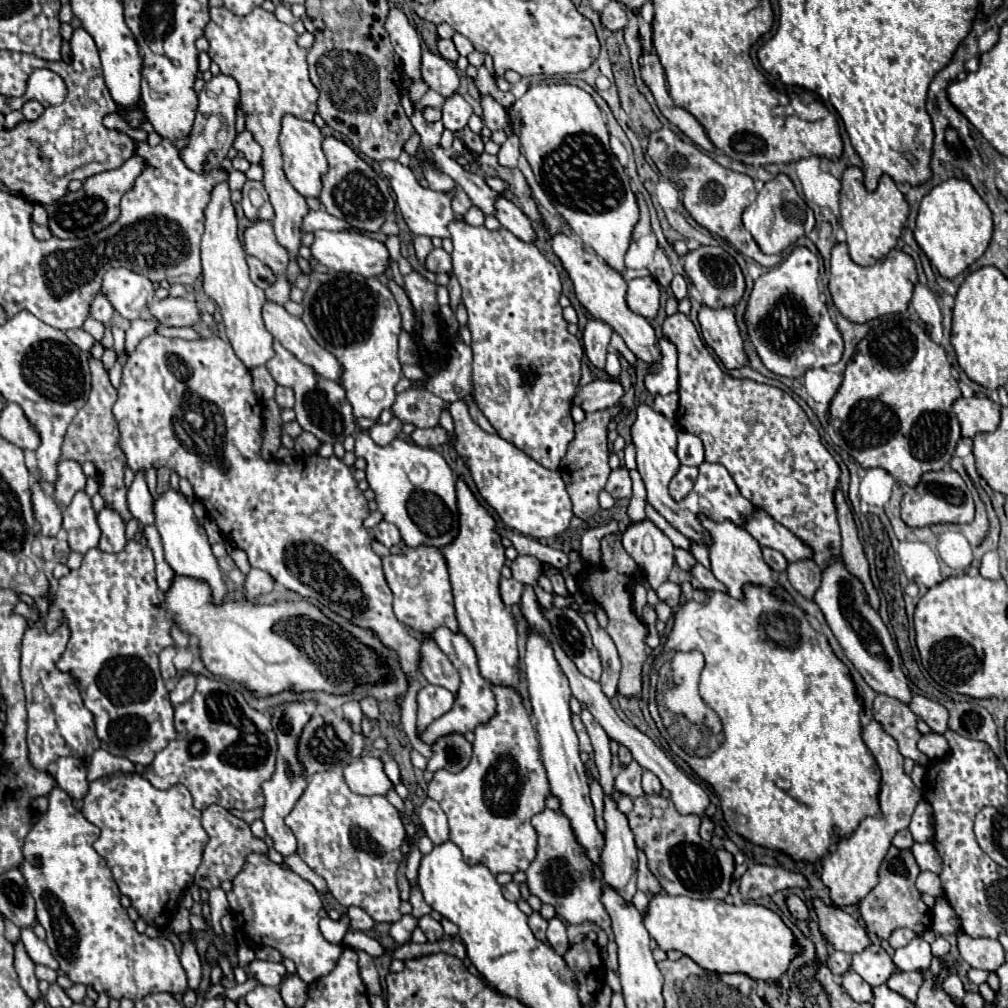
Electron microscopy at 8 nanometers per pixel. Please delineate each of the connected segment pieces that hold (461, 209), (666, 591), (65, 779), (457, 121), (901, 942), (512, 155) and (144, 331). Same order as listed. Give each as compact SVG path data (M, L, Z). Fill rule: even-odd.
M458 187L456 189L456 195L452 197L452 209L454 209L454 213L460 217L460 215L464 215L470 209L470 205L472 205L470 197L464 193L462 187Z
M672 581L662 583L662 585L656 589L656 595L658 595L664 603L668 603L670 607L674 607L674 605L678 605L678 599L680 599L680 585L678 585L678 583L672 583Z
M60 757L56 761L56 773L54 773L58 787L64 789L72 799L82 799L88 791L88 779L86 779L86 767L82 759L76 757Z
M452 95L452 99L446 99L442 105L442 111L444 111L442 123L452 133L464 129L472 115L472 107L470 107L470 103L466 103L466 99L462 95Z
M896 929L896 931L892 931L892 935L886 941L892 949L898 949L898 947L904 947L914 937L916 937L916 933L910 929Z
M514 123L514 135L508 137L508 141L500 147L500 153L498 153L498 163L502 167L508 167L508 169L516 169L518 165L518 157L520 157L520 143L518 143L518 125Z
M140 319L132 321L132 327L126 331L126 347L124 347L126 355L130 355L134 351L134 347L140 343L140 339L144 339L150 333L154 333L156 325L158 323L154 319L150 319L150 321L140 321Z

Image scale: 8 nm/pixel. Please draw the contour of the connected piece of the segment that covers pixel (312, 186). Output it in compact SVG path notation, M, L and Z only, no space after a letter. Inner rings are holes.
M292 115L284 117L282 133L280 133L280 149L284 155L284 173L286 173L286 179L292 183L292 187L302 197L316 197L316 199L320 197L322 175L328 171L328 161L322 153L322 141L324 141L324 135L320 133L320 129L314 123L296 119Z

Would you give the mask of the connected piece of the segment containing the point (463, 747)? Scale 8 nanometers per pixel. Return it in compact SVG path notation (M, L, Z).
M450 733L436 739L432 745L432 757L428 759L428 771L446 769L450 773L460 773L472 759L472 743L464 739L462 733Z

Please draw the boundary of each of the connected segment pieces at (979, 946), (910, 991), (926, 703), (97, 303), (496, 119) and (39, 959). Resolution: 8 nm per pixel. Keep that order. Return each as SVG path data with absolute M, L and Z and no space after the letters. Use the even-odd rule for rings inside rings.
M960 931L956 939L958 939L958 951L962 959L974 969L996 971L1006 961L1004 949L998 939L988 939L988 937L974 939L964 931Z
M918 969L918 971L910 971L910 973L894 973L890 979L888 979L888 987L896 993L900 993L902 997L906 997L908 1001L916 1001L916 995L920 991L920 985L924 983L924 973Z
M914 695L910 701L910 709L918 715L934 733L944 733L948 729L948 711L936 701L930 701L922 695Z
M98 293L96 299L94 299L94 303L92 303L90 317L98 319L98 321L102 321L102 323L108 323L108 321L112 319L112 315L114 315L114 307L112 307L112 303L108 301L108 297L106 297L104 293Z
M490 95L482 97L482 107L484 107L484 125L490 131L498 131L498 129L502 129L506 125L504 107L498 101L494 101Z
M30 927L22 929L22 937L20 937L20 939L22 939L22 943L24 943L26 953L30 955L30 959L32 959L34 963L42 963L42 965L46 965L46 967L54 967L54 965L56 965L56 961L54 961L52 953L50 953L50 947L46 945L46 941L40 941Z

